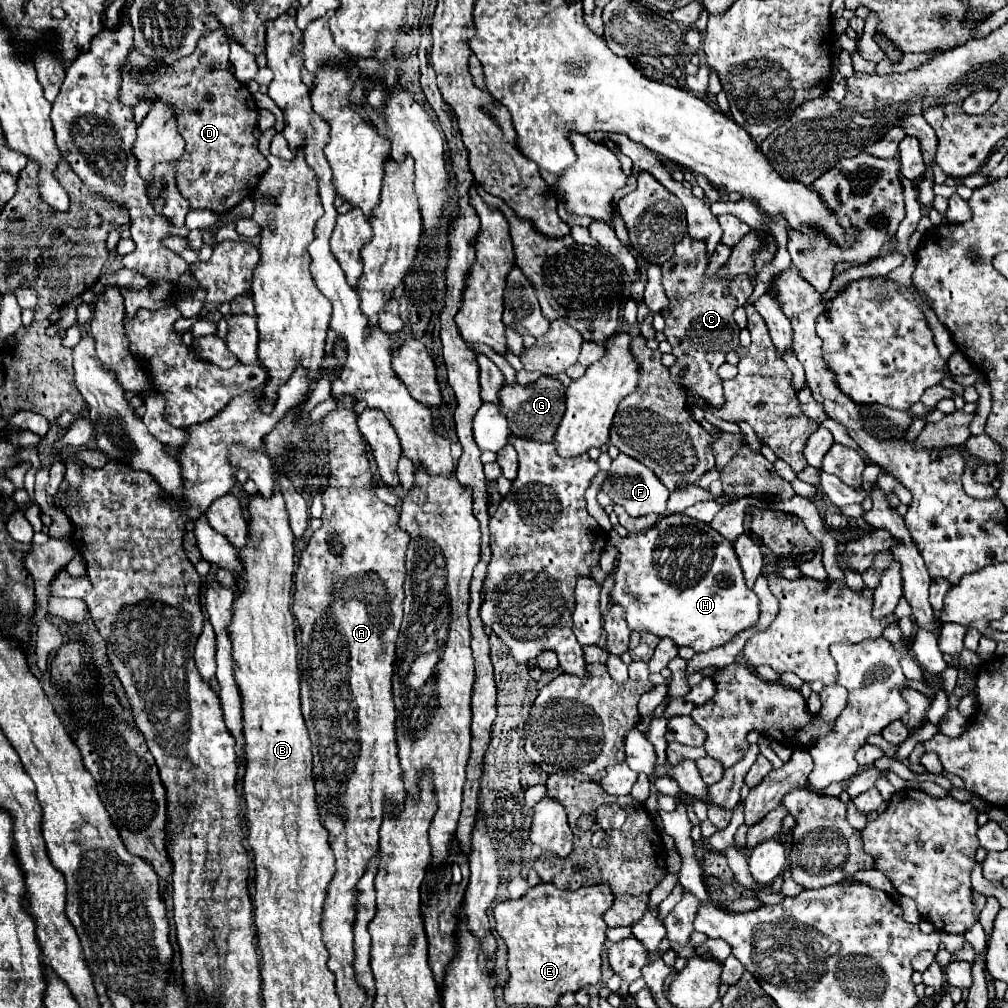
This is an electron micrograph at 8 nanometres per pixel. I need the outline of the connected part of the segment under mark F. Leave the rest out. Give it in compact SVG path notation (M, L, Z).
M620 453L612 461L612 467L602 483L602 491L612 499L614 505L622 505L632 517L642 517L648 513L656 513L660 517L666 515L666 501L668 501L670 491L662 485L662 481L646 465L640 465L640 461L634 461L632 457L624 453Z

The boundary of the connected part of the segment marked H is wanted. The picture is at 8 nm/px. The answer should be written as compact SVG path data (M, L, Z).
M666 515L654 527L620 537L613 529L607 543L618 549L618 563L614 587L608 597L610 603L624 607L624 619L630 631L652 633L656 637L670 637L678 647L692 647L696 653L722 647L740 631L752 627L758 621L758 597L746 587L744 575L734 551L734 543L724 539L708 523L696 521L686 515Z

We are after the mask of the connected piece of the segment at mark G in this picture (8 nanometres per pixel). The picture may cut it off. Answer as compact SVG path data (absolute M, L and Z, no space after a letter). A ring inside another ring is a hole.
M550 375L540 377L538 381L530 383L530 385L520 385L520 383L504 383L498 391L504 415L508 417L508 425L510 431L520 437L520 439L532 439L532 441L552 441L554 433L562 421L564 415L564 385Z

